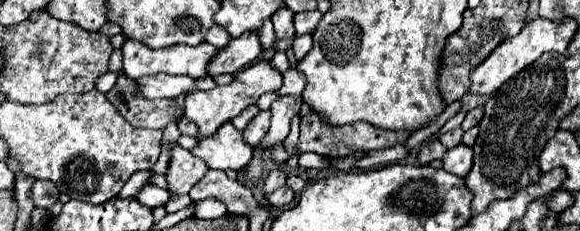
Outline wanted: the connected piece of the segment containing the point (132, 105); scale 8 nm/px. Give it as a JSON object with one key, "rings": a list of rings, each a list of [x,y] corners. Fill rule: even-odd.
{"rings":[[[121,74],[117,84],[107,92],[107,100],[119,114],[135,128],[163,130],[167,124],[177,122],[183,112],[175,100],[147,100],[139,94],[139,84]]]}

